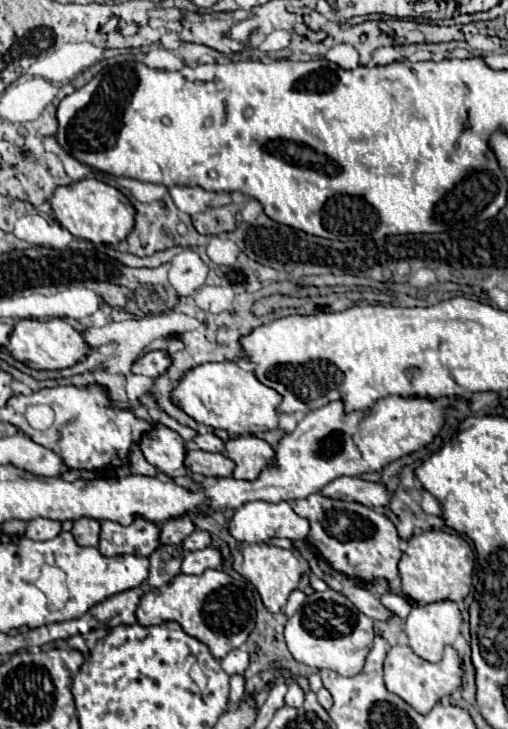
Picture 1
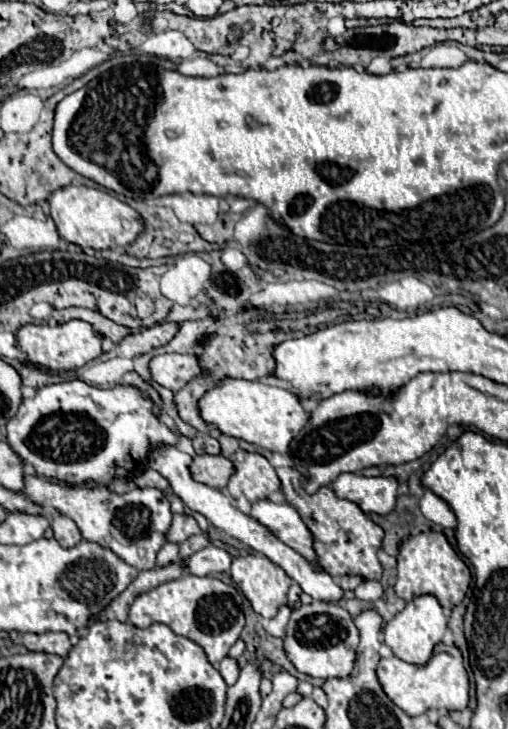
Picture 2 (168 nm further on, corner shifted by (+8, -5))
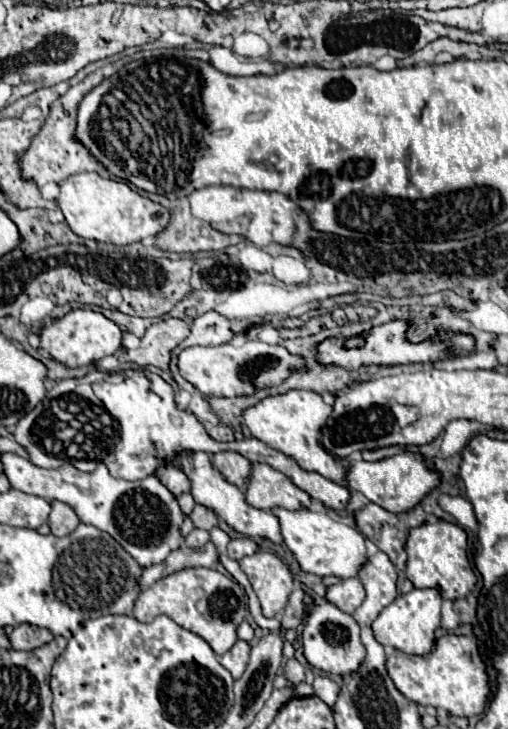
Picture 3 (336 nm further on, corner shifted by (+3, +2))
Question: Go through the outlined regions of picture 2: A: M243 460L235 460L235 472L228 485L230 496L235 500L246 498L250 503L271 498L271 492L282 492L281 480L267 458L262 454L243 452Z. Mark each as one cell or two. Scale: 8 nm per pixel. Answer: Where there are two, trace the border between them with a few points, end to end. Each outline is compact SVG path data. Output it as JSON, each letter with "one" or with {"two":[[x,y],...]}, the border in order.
{"A":"one"}

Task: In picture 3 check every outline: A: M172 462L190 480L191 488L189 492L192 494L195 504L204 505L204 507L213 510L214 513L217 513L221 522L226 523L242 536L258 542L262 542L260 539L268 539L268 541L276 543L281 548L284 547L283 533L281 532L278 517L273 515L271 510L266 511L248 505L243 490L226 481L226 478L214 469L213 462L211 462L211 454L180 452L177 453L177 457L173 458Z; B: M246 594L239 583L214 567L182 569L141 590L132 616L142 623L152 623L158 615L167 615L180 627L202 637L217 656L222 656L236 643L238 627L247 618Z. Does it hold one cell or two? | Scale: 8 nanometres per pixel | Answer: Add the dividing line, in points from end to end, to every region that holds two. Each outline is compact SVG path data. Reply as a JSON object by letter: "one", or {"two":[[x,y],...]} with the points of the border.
{"A":"one","B":"one"}

